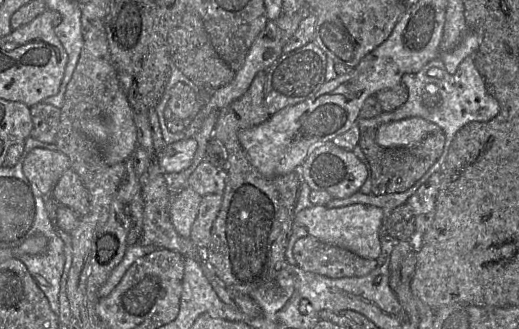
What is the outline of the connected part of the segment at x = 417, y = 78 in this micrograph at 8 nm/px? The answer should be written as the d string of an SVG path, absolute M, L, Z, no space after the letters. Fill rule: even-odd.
M440 57L429 61L417 73L404 74L401 78L408 91L406 102L392 112L381 112L371 119L359 118L357 121L361 133L369 129L377 129L379 126L411 117L419 117L440 127L445 135L445 143L442 154L436 161L445 160L451 142L457 131L470 122L487 122L493 119L500 111L498 101L491 96L485 86L485 82L477 70L474 57L464 58L458 65L454 74L448 73ZM430 68L439 68L437 77L427 75Z

